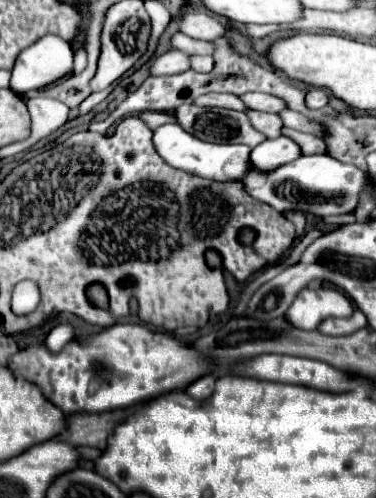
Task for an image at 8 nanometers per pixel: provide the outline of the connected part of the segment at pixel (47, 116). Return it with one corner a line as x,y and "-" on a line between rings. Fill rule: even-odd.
49,97
27,99
27,109
31,115
31,135
25,141
27,143
25,149
29,149
39,139
57,131
67,121
67,113
69,113
69,107
65,107
57,99
49,99

